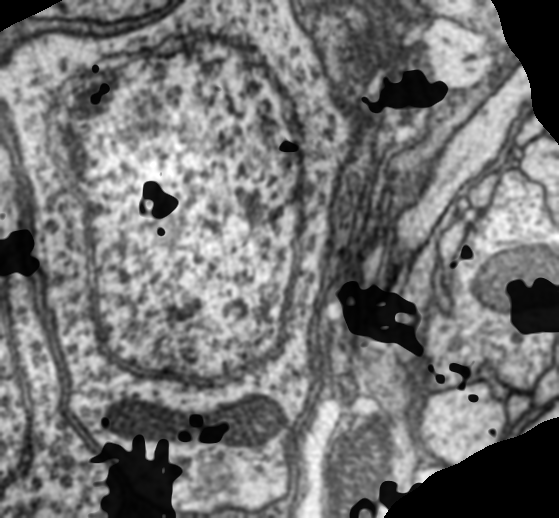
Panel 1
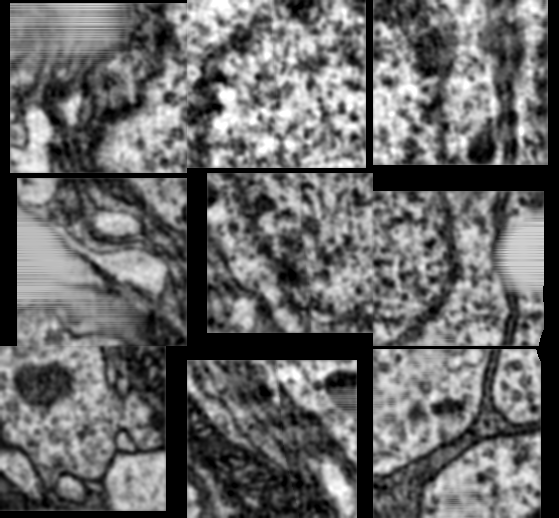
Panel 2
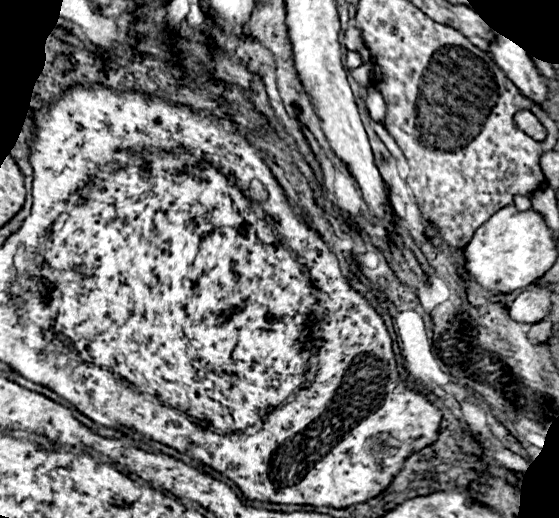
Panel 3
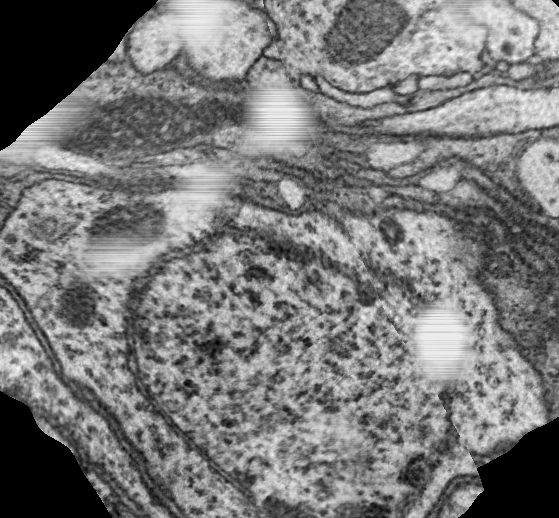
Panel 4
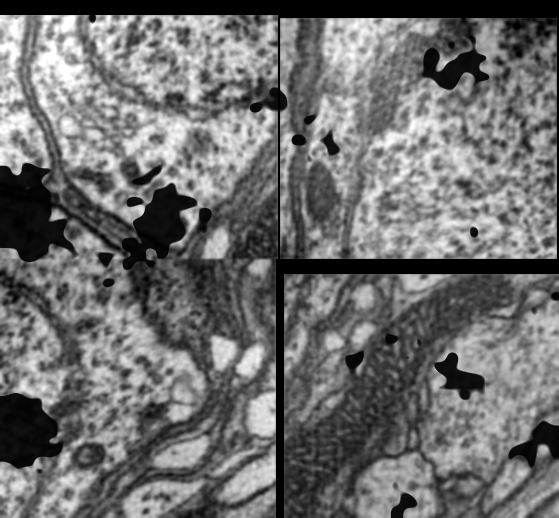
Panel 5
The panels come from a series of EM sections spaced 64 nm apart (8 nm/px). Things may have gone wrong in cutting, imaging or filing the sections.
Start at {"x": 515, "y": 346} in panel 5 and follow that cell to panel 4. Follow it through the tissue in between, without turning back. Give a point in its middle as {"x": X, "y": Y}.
{"x": 361, "y": 37}

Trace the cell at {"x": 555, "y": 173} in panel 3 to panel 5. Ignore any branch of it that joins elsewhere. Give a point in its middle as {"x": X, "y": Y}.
{"x": 467, "y": 486}

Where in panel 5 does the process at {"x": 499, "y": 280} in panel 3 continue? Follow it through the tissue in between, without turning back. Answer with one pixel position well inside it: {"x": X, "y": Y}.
{"x": 390, "y": 493}

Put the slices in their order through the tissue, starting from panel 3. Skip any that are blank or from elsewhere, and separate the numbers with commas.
3, 1, 4, 2, 5

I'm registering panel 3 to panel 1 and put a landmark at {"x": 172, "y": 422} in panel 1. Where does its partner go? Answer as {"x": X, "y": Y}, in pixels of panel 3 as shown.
{"x": 314, "y": 438}

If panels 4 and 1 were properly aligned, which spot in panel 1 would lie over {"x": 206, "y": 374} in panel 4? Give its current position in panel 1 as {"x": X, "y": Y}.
{"x": 156, "y": 303}

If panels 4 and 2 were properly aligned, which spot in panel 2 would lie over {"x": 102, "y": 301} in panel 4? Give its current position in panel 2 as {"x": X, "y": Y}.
{"x": 430, "y": 341}

